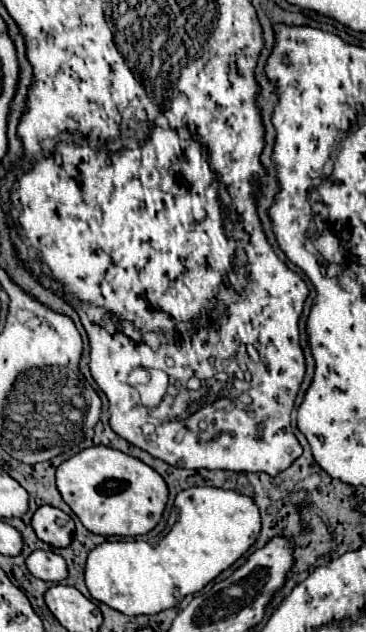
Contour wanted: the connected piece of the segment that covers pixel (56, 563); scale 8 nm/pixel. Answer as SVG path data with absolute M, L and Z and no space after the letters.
M35 550L27 556L25 560L27 564L27 570L39 578L39 580L45 580L45 582L61 582L65 576L67 576L67 564L61 556L53 554L51 550L45 552L45 550Z

